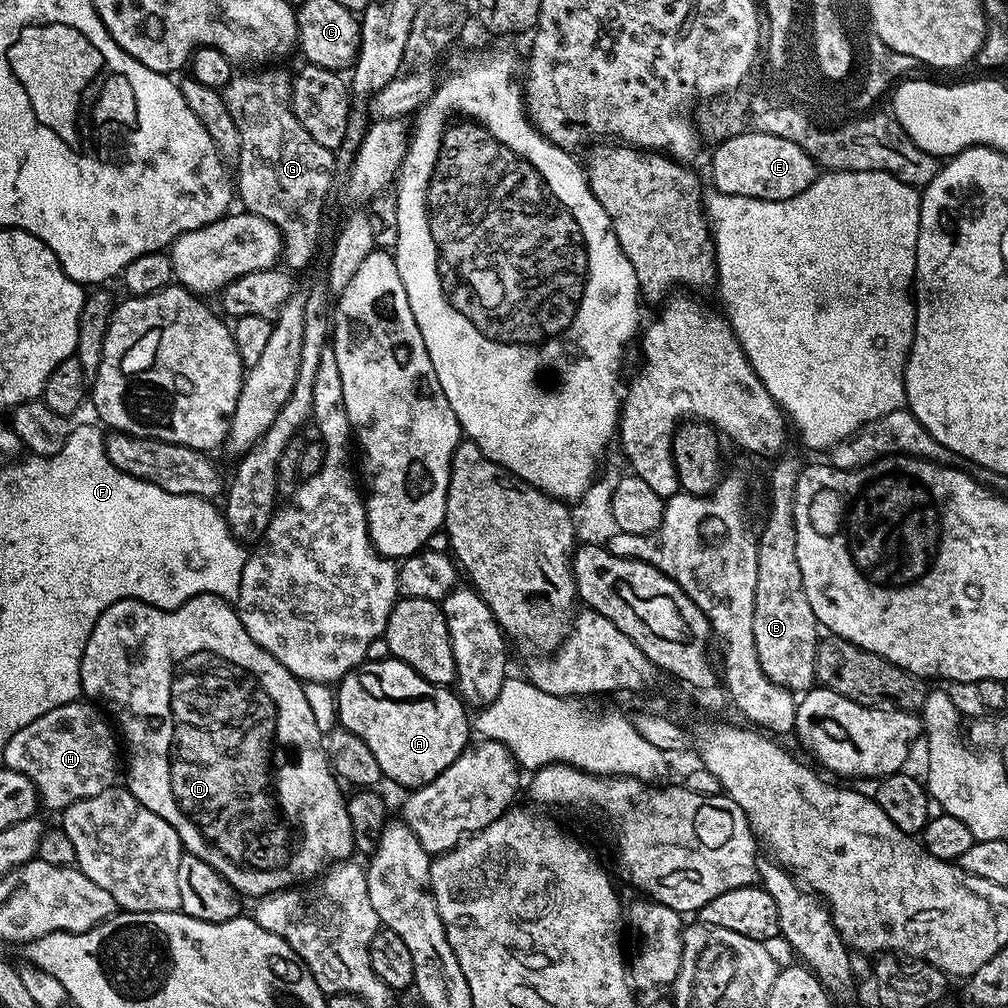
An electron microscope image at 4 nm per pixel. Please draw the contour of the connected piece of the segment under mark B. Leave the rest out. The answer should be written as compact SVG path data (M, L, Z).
M784 454L775 461L776 464L772 468L772 473L768 476L768 496L772 499L772 505L768 508L768 521L764 524L764 529L759 529L758 539L756 542L756 553L758 554L758 586L754 590L754 650L758 650L758 666L762 666L762 674L766 674L766 678L770 678L770 682L774 682L778 686L782 686L786 691L793 694L803 694L817 683L816 667L814 666L814 658L816 657L816 645L818 643L818 625L816 623L816 612L810 610L810 598L806 598L806 590L802 586L802 570L798 570L798 534L796 533L796 523L794 522L794 514L792 513L792 499L794 498L794 490L798 486L798 478L800 477L800 469L802 461L796 456L788 456Z

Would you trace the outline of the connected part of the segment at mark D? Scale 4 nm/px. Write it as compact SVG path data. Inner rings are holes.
M205 594L187 600L180 608L155 608L153 604L139 602L111 604L98 618L86 642L80 667L80 691L89 701L100 702L100 699L104 699L103 707L116 715L115 723L118 728L120 723L124 731L124 740L128 743L128 791L138 798L138 802L142 802L142 806L146 806L146 810L154 810L158 818L174 826L187 855L210 862L210 866L214 866L214 870L218 870L218 874L222 874L222 878L226 878L226 882L230 882L230 886L234 886L241 897L263 898L274 892L282 892L285 888L303 885L317 879L329 866L347 861L351 857L348 855L353 855L356 843L350 826L348 802L345 793L340 793L341 783L328 763L322 733L318 730L318 722L314 722L310 702L306 702L304 684L290 674L286 666L266 654L266 650L262 650L262 646L258 646L250 634L246 634L239 611L229 601Z

